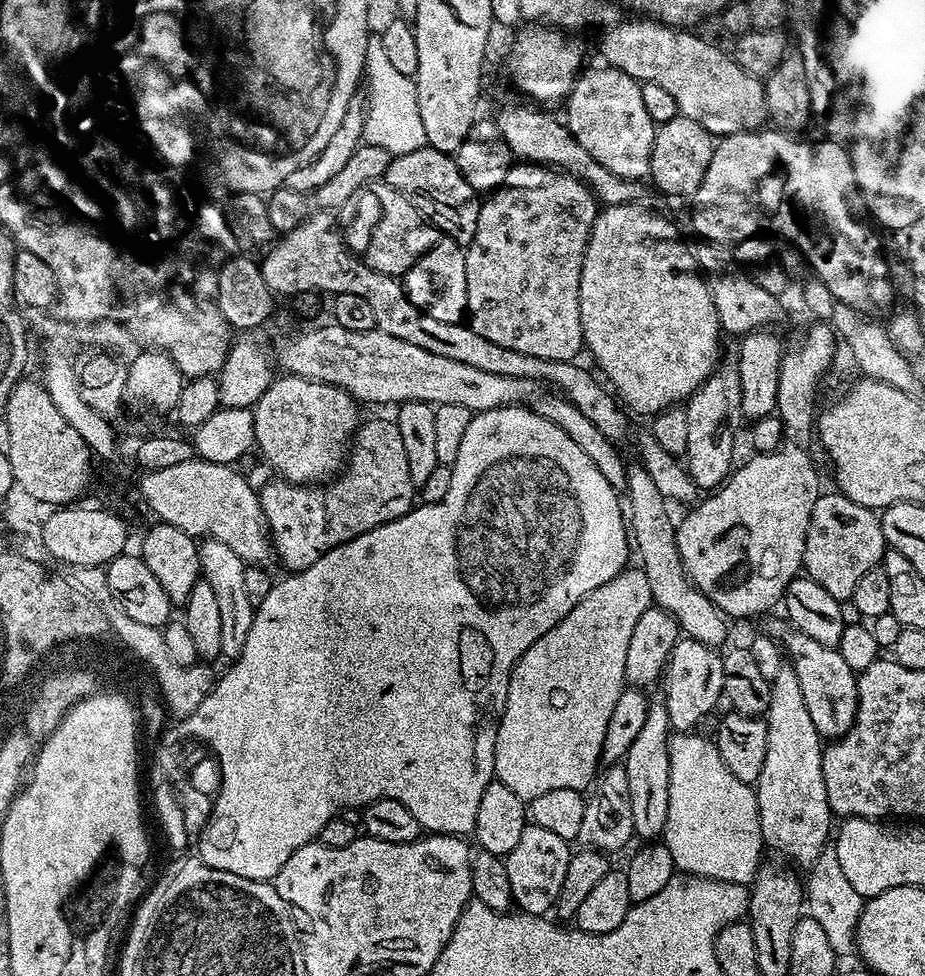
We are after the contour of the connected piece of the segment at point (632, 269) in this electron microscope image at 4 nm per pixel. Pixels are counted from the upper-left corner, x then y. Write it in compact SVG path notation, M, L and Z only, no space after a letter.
M640 202L610 204L596 217L596 224L593 226L592 234L588 239L588 246L582 264L582 278L580 279L580 317L582 318L582 330L584 331L584 348L586 352L589 352L596 359L597 366L604 371L605 377L603 376L603 379L611 385L615 395L633 413L635 413L634 411L641 412L642 415L648 416L647 418L655 417L657 414L679 405L676 404L679 400L684 402L695 396L708 383L713 373L717 371L716 363L720 360L722 325L718 316L718 310L716 309L715 298L712 295L709 281L705 277L703 280L698 273L692 272L695 268L698 268L697 257L682 241L676 240L679 236L679 230L666 217L659 216L658 213L651 212L648 208L643 208Z

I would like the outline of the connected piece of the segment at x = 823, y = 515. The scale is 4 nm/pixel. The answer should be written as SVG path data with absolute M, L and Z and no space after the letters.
M840 490L825 491L814 502L814 510L810 514L810 522L804 539L802 568L808 579L818 582L818 586L822 586L826 594L830 594L838 601L851 600L854 586L858 586L862 574L866 574L866 570L877 567L883 561L885 551L886 545L880 525L880 516L873 509L862 506L856 500L851 500Z

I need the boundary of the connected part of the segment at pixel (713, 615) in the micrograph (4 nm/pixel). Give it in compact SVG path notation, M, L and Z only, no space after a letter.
M638 462L627 465L627 488L626 512L628 516L629 514L632 515L632 530L636 538L634 548L635 551L636 548L640 551L638 564L646 574L646 582L650 582L653 605L670 613L676 619L681 633L687 639L697 640L717 650L723 649L729 643L729 641L727 642L729 621L724 613L714 606L714 602L710 602L708 598L702 595L692 584L692 581L688 579L676 545L678 524L675 519L672 521L672 516L668 513L669 501L658 492L658 487L654 486L650 474Z

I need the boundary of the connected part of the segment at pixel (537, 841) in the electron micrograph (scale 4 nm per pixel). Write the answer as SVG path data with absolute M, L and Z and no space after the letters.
M529 823L522 830L522 836L518 838L514 848L503 857L504 873L512 891L512 902L521 913L544 916L555 909L562 882L566 882L569 855L569 841L558 838L558 834L542 830L542 826L533 823Z

